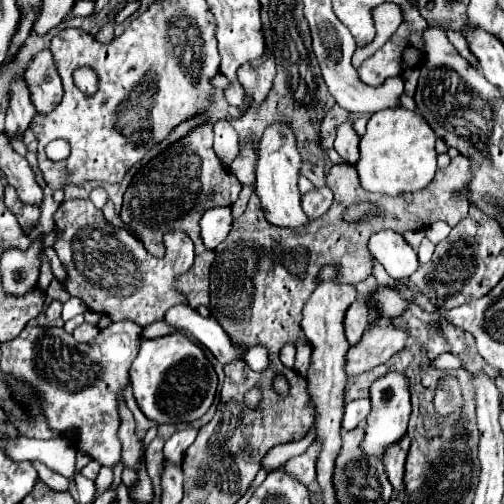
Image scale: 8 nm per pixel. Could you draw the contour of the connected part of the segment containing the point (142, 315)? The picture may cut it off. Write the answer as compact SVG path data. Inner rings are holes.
M65 200L53 214L57 240L53 250L67 270L63 290L69 296L81 298L87 310L109 314L117 320L131 320L139 326L163 320L165 312L175 304L185 304L183 294L173 288L175 278L189 270L195 258L193 240L185 232L167 232L167 254L153 258L141 240L131 236L127 230L111 226L101 210L89 200Z

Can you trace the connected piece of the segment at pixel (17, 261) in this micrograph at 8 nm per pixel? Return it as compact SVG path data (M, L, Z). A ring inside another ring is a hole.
M43 237L32 242L26 251L5 250L1 260L3 286L11 294L25 294L39 278L39 252L43 249Z

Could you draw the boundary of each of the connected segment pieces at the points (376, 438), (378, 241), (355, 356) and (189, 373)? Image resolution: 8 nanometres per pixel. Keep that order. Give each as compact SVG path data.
M389 372L371 384L371 406L373 408L367 418L367 430L365 430L365 442L363 442L365 454L383 458L385 446L389 442L397 442L397 438L401 438L407 432L407 422L409 422L409 414L411 414L409 398L411 398L409 380L401 372Z
M381 230L371 236L369 250L373 258L387 270L395 280L409 278L417 266L417 252L405 242L405 238L393 230Z
M379 322L377 326L365 330L359 344L349 348L345 358L345 372L353 376L363 374L379 364L385 364L393 354L403 350L405 342L405 330L393 326L393 322Z
M179 332L141 340L139 354L129 374L133 396L141 412L157 424L191 424L211 408L217 394L217 374L205 350Z

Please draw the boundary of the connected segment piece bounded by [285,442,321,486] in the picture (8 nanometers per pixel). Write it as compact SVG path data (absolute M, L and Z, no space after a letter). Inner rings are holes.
M313 442L307 452L303 452L299 458L291 458L285 462L285 470L289 476L295 476L303 486L309 486L315 480L315 460L319 456L319 442Z

